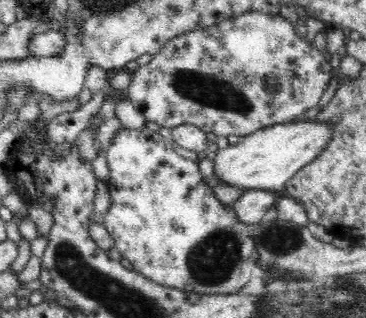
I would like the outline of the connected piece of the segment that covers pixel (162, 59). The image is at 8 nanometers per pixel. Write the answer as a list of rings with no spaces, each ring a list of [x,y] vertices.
[[[250,10],[250,12],[244,12],[242,16],[222,20],[218,24],[208,26],[208,28],[196,28],[196,31],[192,33],[183,33],[178,38],[171,39],[162,52],[156,54],[149,64],[140,66],[133,72],[133,80],[126,90],[128,91],[128,101],[141,113],[141,116],[150,122],[156,122],[161,127],[173,129],[179,124],[190,123],[206,133],[213,132],[216,136],[227,137],[230,134],[235,134],[245,137],[266,127],[288,123],[290,120],[294,120],[296,116],[300,116],[316,106],[331,80],[332,70],[333,68],[323,54],[314,45],[308,43],[306,38],[302,38],[294,32],[294,25],[288,19],[281,17],[280,14],[264,14]]]

